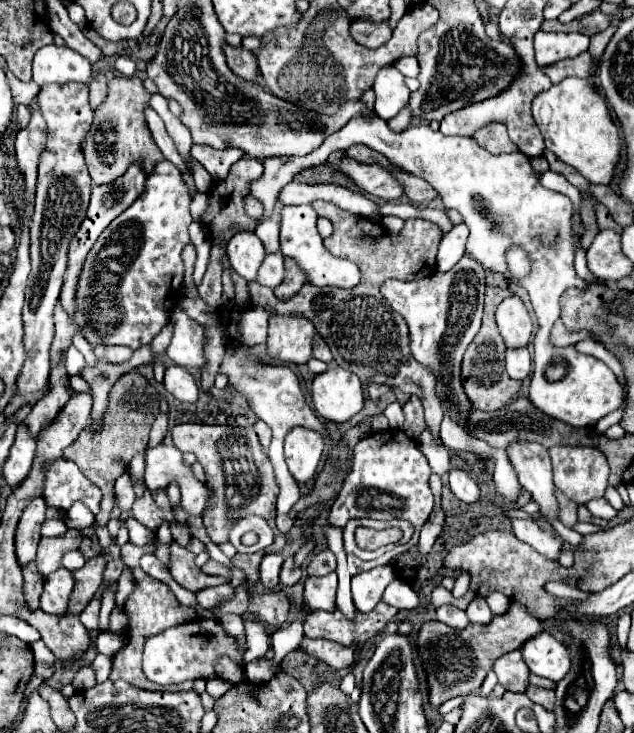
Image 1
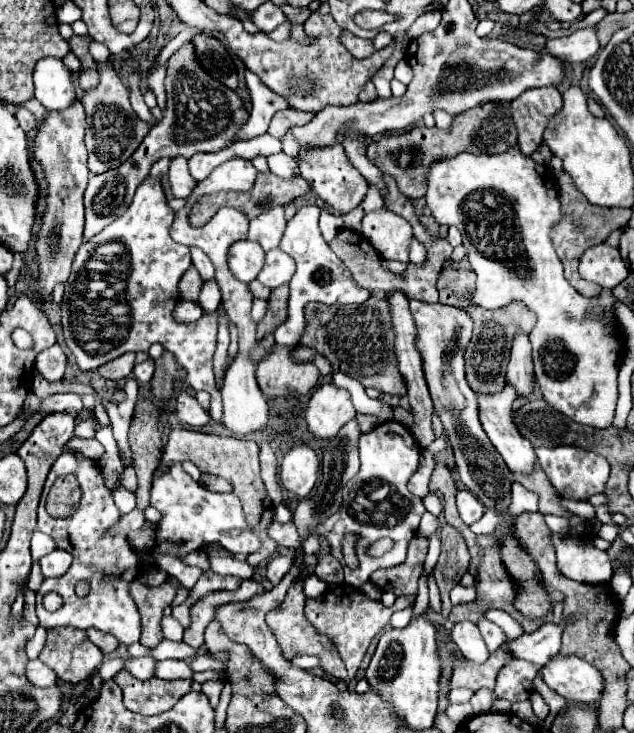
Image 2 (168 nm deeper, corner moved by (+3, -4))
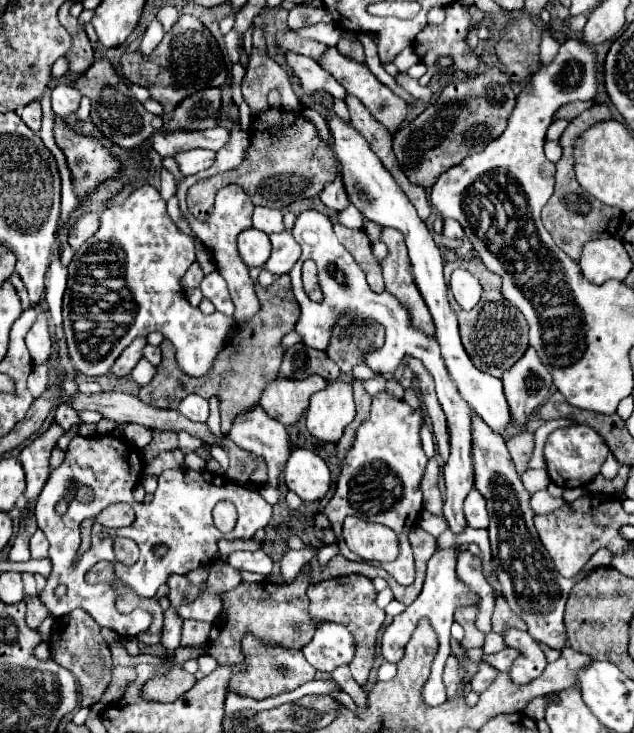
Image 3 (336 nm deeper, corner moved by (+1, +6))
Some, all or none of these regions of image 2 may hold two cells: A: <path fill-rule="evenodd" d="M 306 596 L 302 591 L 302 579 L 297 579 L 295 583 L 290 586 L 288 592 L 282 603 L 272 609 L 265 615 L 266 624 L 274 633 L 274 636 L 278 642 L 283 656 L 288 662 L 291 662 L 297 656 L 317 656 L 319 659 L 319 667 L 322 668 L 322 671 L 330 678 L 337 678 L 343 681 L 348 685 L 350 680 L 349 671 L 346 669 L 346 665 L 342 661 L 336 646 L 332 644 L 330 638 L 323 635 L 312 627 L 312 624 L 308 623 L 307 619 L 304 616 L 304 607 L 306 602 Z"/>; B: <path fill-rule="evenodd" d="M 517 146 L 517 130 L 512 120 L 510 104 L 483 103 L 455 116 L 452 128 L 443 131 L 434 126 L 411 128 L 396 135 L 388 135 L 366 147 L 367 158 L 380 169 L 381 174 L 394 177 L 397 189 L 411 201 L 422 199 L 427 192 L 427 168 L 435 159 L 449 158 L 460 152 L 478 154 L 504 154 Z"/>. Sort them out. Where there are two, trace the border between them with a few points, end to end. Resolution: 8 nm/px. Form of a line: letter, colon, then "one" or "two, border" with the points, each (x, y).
A: one
B: one

